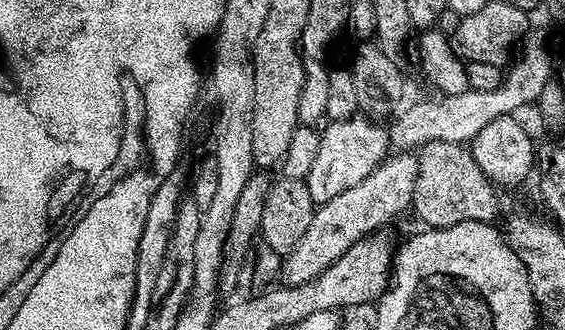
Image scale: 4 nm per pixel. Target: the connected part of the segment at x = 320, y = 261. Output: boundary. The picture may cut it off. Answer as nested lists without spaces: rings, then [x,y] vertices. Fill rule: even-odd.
[[[396,151],[388,155],[363,181],[318,205],[313,222],[309,222],[309,230],[305,230],[301,242],[297,242],[282,261],[282,283],[290,286],[316,280],[324,270],[333,266],[333,262],[337,262],[337,258],[341,258],[341,254],[345,254],[345,250],[349,250],[349,246],[382,229],[383,224],[394,216],[408,211],[418,169],[419,157],[414,151]]]

